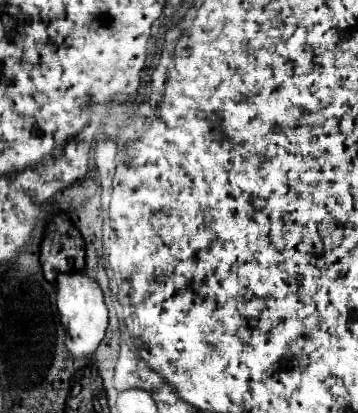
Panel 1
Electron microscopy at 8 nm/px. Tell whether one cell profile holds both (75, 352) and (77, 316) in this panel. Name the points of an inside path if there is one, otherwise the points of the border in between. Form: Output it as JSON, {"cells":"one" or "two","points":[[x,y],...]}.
{"cells":"one","points":[[85,343]]}

